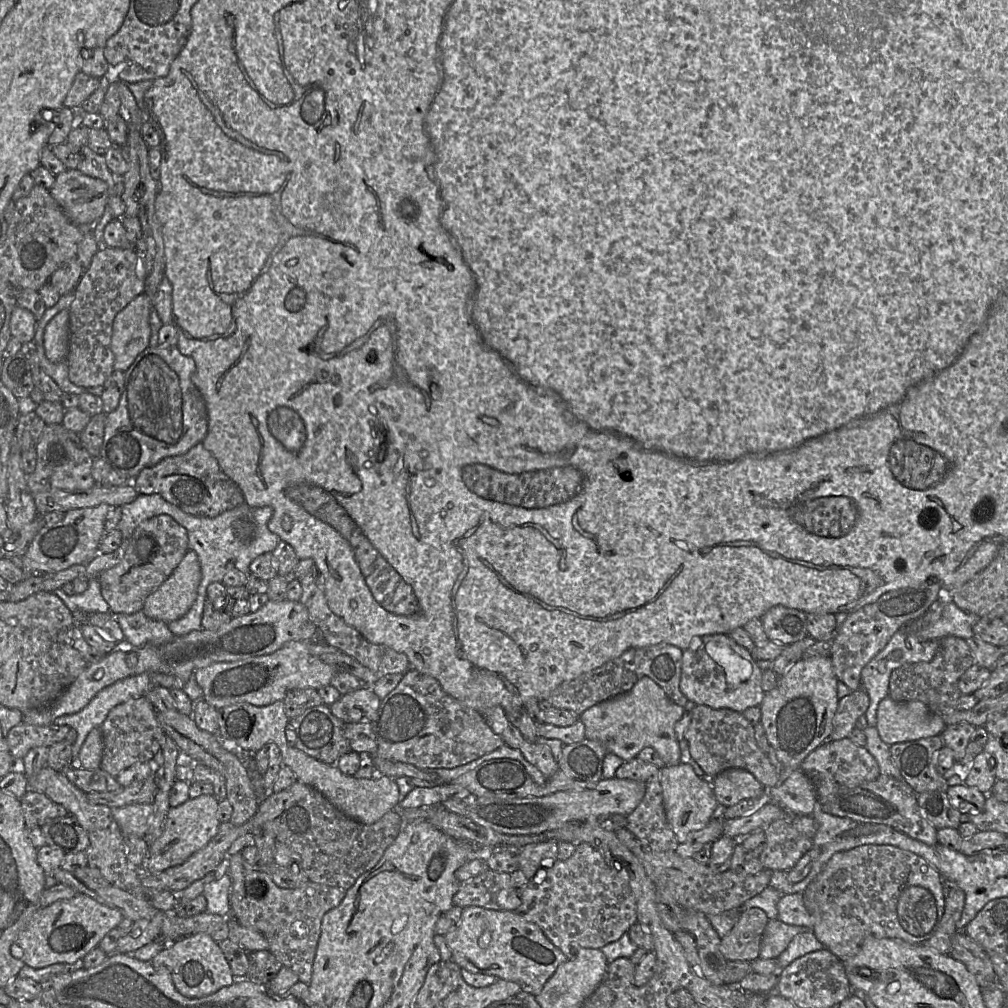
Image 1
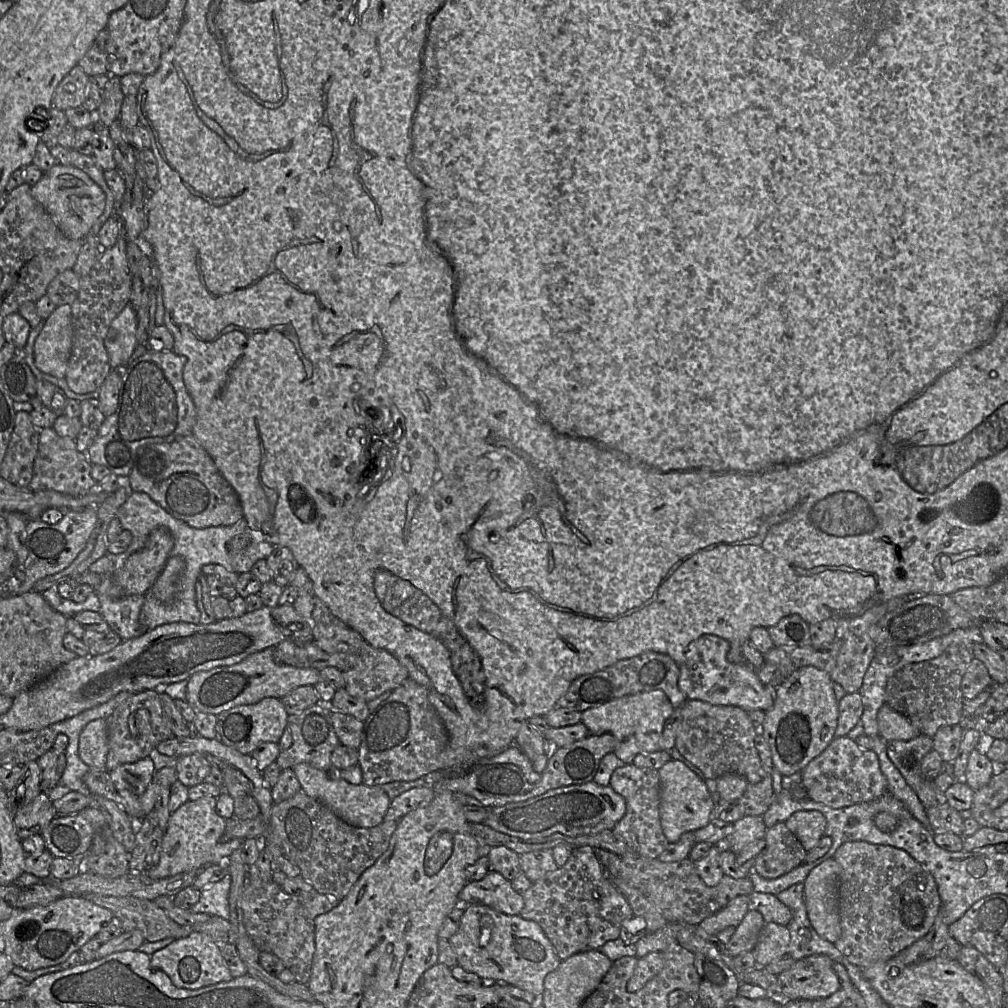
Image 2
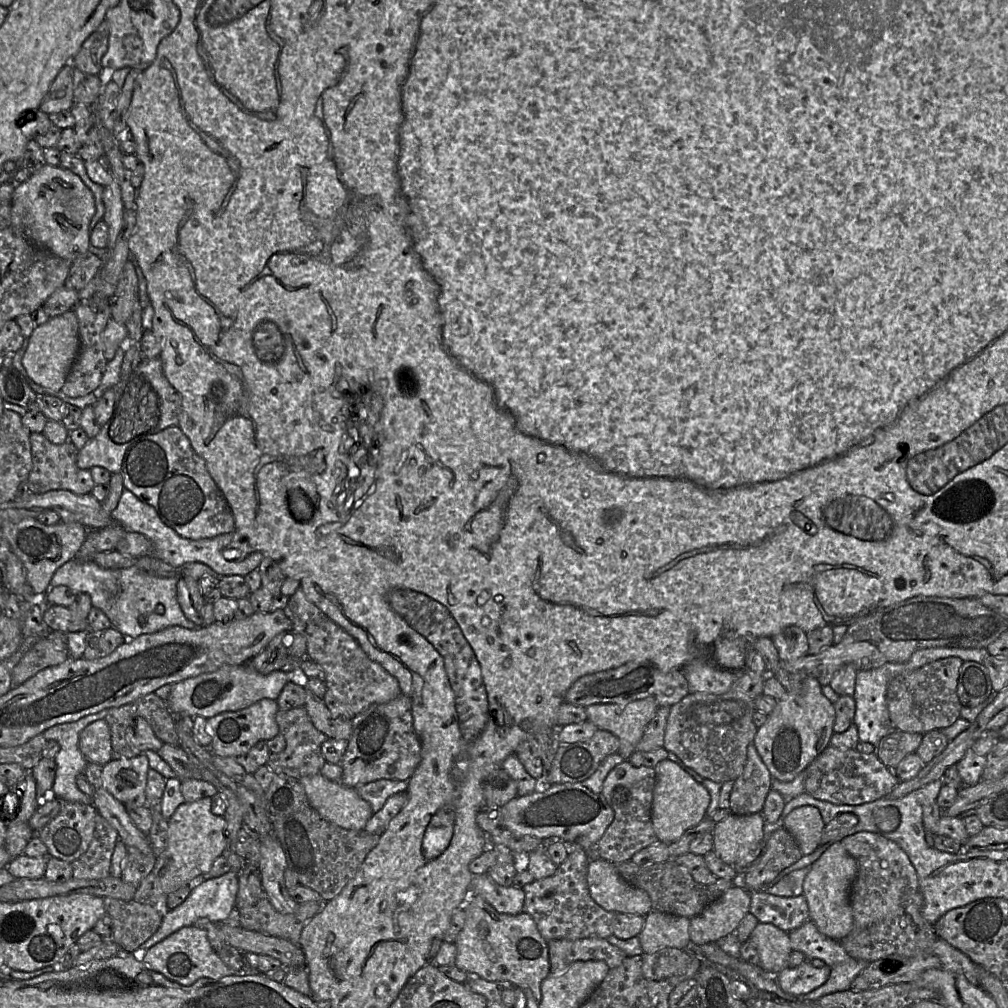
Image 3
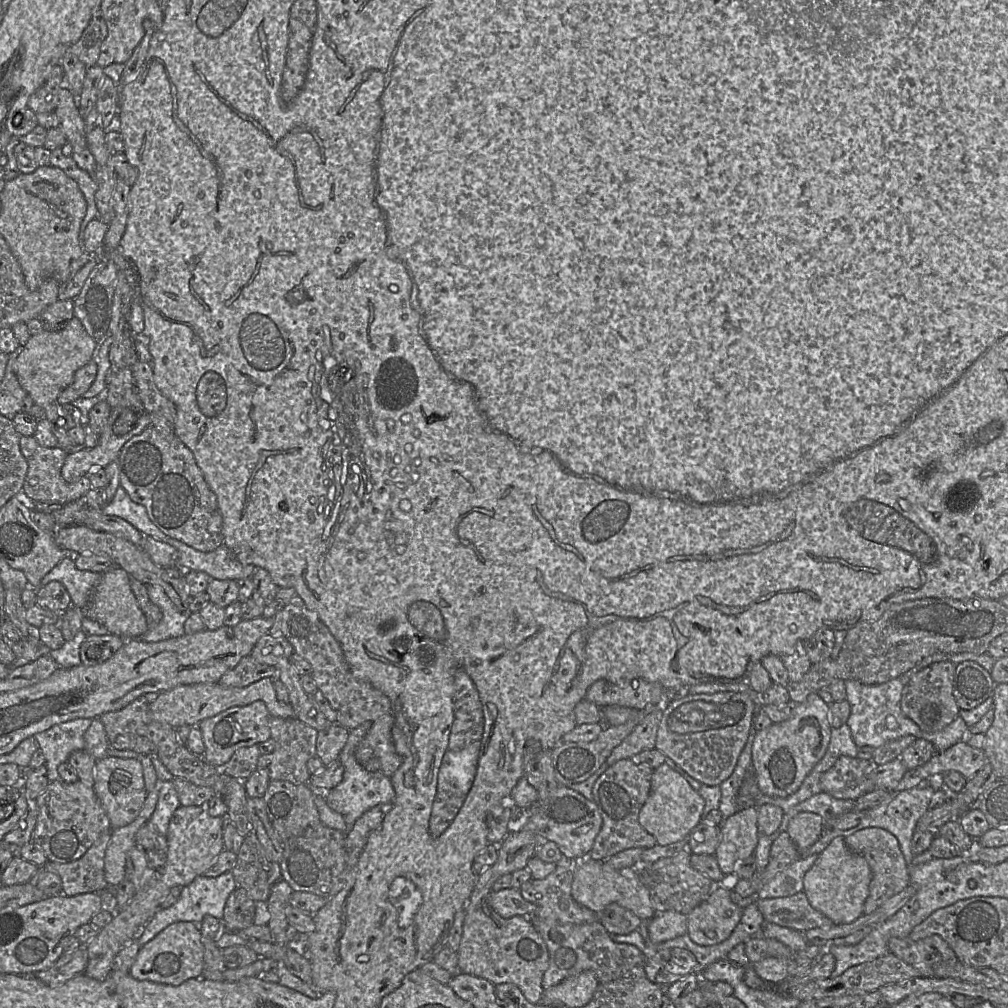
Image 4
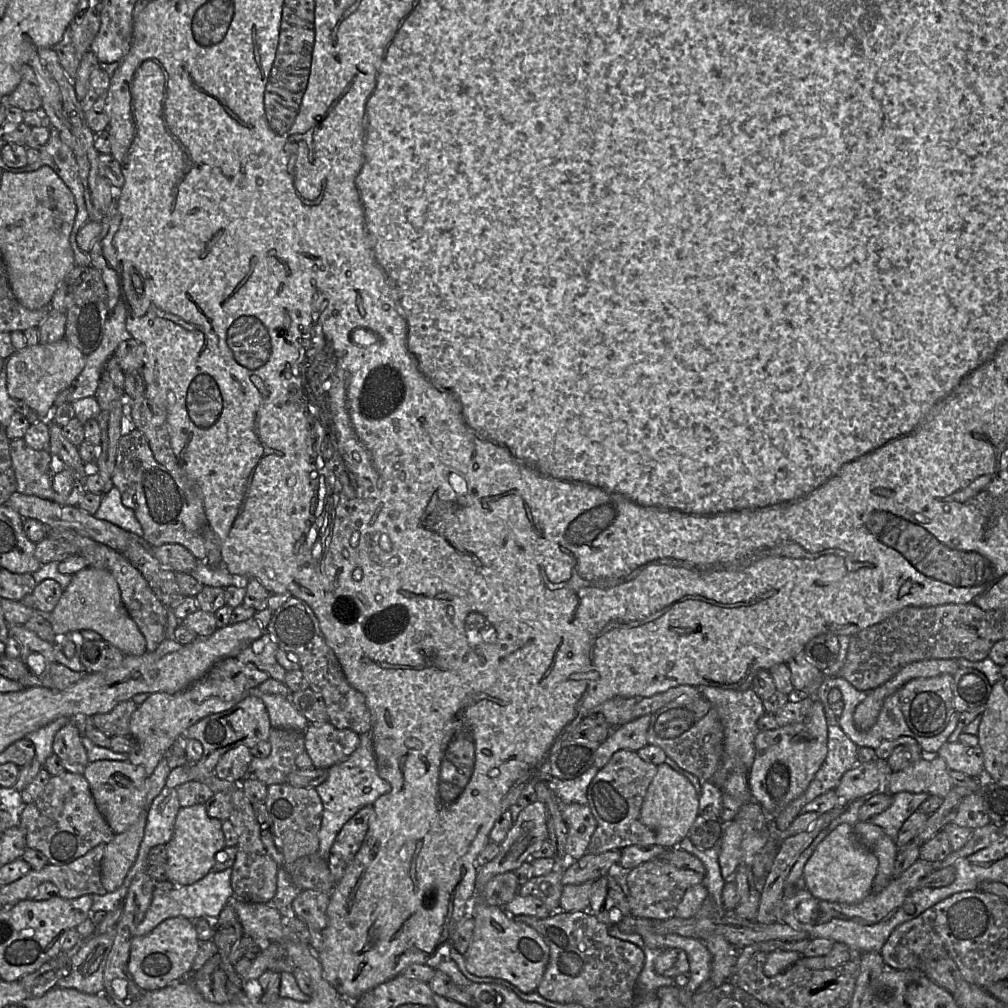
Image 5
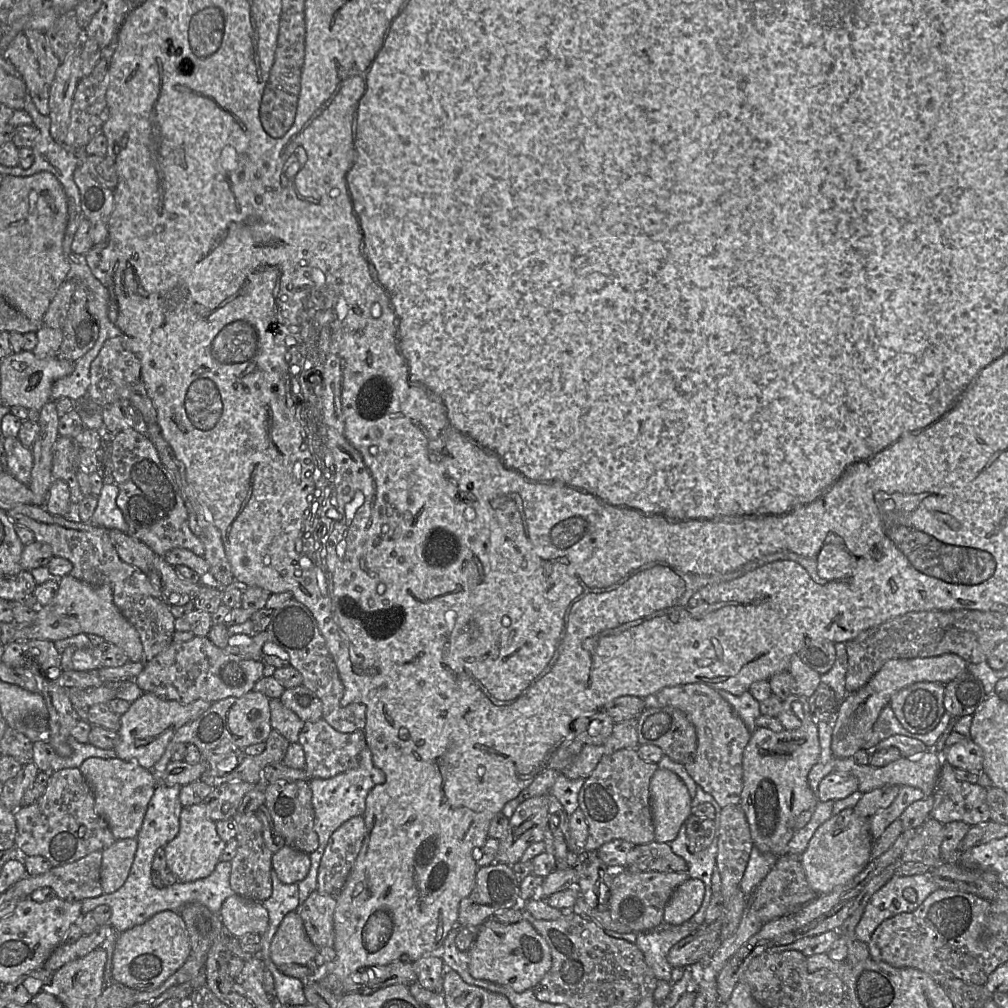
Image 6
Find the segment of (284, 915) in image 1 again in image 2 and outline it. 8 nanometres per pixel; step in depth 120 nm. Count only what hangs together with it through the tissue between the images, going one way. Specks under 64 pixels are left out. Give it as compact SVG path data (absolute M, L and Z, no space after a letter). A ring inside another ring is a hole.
M248 868L248 879L241 902L243 922L251 939L262 939L269 946L269 952L282 960L285 967L293 973L296 981L307 984L315 951L314 920L318 915L334 908L339 901L333 896L317 892L314 888L309 892L291 895L273 880L269 880L262 886L252 886Z

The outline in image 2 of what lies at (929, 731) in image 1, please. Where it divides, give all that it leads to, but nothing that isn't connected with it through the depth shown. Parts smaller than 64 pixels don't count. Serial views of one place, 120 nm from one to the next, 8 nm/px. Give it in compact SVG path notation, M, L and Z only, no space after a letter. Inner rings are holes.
M884 703L877 714L879 734L886 741L910 740L921 733L902 714Z

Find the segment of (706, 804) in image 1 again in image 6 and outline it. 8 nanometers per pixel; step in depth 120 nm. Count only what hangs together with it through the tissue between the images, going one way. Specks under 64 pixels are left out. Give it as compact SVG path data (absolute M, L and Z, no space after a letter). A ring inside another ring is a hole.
M660 768L651 778L649 793L655 841L669 844L691 815L692 798L679 776Z

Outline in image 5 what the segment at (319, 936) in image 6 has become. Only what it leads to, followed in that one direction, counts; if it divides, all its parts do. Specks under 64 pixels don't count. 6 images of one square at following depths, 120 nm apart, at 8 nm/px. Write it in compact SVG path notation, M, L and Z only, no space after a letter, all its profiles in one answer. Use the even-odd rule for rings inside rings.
M304 890L293 900L292 909L295 916L303 920L308 928L322 931L327 926L326 910L330 894L316 890Z

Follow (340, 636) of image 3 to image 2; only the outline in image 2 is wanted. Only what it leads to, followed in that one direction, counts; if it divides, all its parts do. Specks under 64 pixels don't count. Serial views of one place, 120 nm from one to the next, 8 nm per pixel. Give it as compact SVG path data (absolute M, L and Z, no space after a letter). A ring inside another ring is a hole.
M310 579L298 589L297 598L292 605L310 627L313 642L323 651L344 656L349 662L349 669L342 672L345 678L344 689L351 696L369 702L387 691L393 691L408 678L407 669L392 654L371 646L357 631L331 613L315 594Z

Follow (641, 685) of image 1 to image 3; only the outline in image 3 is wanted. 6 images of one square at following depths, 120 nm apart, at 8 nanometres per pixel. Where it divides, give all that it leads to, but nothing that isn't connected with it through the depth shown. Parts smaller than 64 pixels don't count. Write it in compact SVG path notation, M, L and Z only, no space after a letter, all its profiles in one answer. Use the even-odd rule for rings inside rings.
M649 696L628 704L594 704L586 707L586 714L588 721L598 729L617 736L620 742L617 753L628 760L658 707L655 698Z

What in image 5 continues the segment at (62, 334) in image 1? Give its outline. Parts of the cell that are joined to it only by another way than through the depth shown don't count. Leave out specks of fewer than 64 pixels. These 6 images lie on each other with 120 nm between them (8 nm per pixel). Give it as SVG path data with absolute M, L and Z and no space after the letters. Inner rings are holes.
M65 338L60 341L33 346L15 351L6 365L7 391L9 395L24 401L35 410L41 420L48 420L51 416L56 397L63 390L72 387L73 382L83 370L87 355L68 342Z

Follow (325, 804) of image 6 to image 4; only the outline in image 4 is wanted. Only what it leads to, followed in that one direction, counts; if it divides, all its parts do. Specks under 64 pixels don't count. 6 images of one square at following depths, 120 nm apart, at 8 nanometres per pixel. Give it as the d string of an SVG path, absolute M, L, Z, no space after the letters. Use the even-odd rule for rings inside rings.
M364 722L359 727L350 730L346 745L340 753L339 760L344 767L342 781L330 789L323 791L327 805L335 812L342 815L348 831L352 828L355 821L372 807L394 801L395 790L391 783L391 777L385 776L380 772L369 772L363 768L356 760L355 751L370 729L372 722Z

